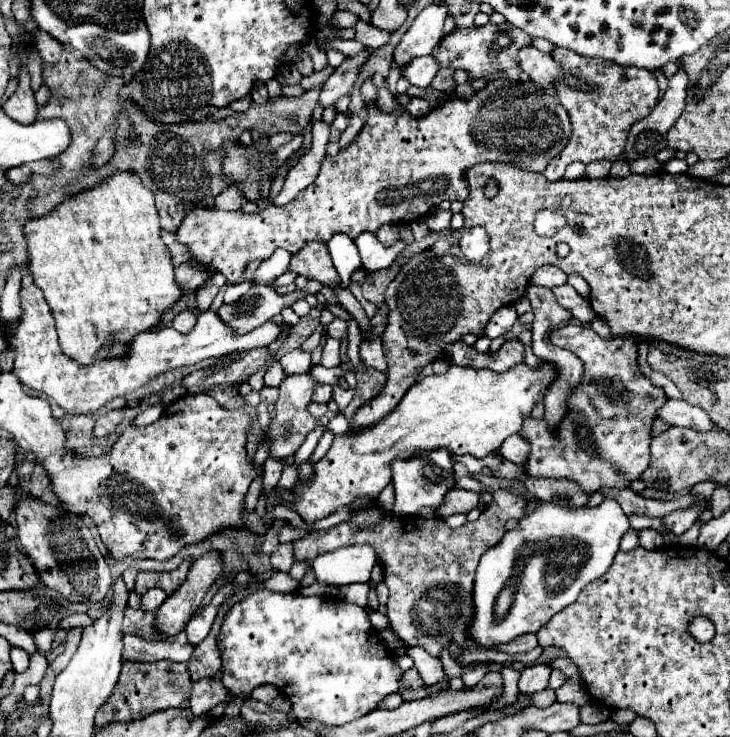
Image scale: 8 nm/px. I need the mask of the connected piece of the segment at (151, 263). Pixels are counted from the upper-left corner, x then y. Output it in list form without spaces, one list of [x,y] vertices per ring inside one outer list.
[[[115,172],[97,188],[67,198],[51,214],[29,220],[25,224],[25,238],[31,254],[29,272],[51,306],[57,322],[59,346],[63,354],[77,364],[89,366],[95,362],[97,352],[109,342],[113,346],[107,356],[123,356],[137,334],[157,330],[161,314],[183,294],[175,282],[175,266],[171,264],[169,250],[161,240],[161,224],[153,194],[143,188],[135,174]]]

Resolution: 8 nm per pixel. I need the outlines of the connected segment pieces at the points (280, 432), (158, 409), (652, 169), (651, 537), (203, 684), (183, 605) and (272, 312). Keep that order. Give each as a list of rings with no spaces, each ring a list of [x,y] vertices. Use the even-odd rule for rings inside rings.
[[[299,374],[299,376],[287,376],[283,380],[283,384],[279,386],[279,400],[275,404],[275,416],[271,420],[271,428],[269,432],[265,434],[265,438],[271,438],[271,454],[285,460],[285,458],[291,458],[297,448],[305,442],[307,434],[317,426],[317,420],[307,412],[307,406],[311,402],[311,396],[317,388],[317,380],[311,378],[311,374]]]
[[[155,404],[155,406],[149,406],[147,410],[143,410],[137,418],[135,418],[135,422],[133,422],[133,426],[141,426],[141,424],[153,424],[159,416],[161,416],[161,412],[163,412],[163,406],[161,404]]]
[[[655,157],[640,158],[628,161],[628,163],[634,174],[652,175],[661,170],[660,162]]]
[[[645,528],[645,530],[639,530],[639,544],[643,548],[659,548],[659,546],[663,546],[663,538],[659,532]]]
[[[203,678],[201,682],[193,684],[191,696],[189,696],[189,710],[193,714],[207,714],[217,704],[229,704],[235,698],[225,690],[225,686],[215,678]]]
[[[217,552],[199,558],[189,568],[185,582],[171,596],[167,596],[167,600],[155,612],[153,628],[157,628],[167,638],[173,638],[181,630],[185,630],[185,624],[197,612],[201,600],[205,598],[213,582],[219,578],[221,570],[223,570],[223,562]]]
[[[307,280],[303,290],[295,290],[291,294],[281,296],[271,286],[255,284],[239,302],[223,304],[217,314],[227,326],[237,330],[237,334],[245,334],[245,332],[261,326],[263,322],[271,320],[273,316],[281,314],[283,308],[291,308],[293,302],[305,298],[307,294],[317,294],[323,286],[325,284],[321,284],[321,282]]]

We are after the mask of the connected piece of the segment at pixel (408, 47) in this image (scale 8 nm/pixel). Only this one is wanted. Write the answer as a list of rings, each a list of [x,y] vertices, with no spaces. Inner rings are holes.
[[[435,2],[427,6],[411,24],[411,28],[403,34],[401,42],[393,52],[393,60],[403,70],[413,58],[429,56],[443,36],[443,22],[447,18],[447,6],[443,2]]]

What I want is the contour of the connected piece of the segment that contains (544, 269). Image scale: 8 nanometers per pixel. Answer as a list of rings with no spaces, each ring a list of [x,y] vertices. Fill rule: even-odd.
[[[541,266],[531,278],[531,284],[545,286],[545,288],[555,288],[565,282],[567,282],[567,274],[561,272],[557,266]]]

